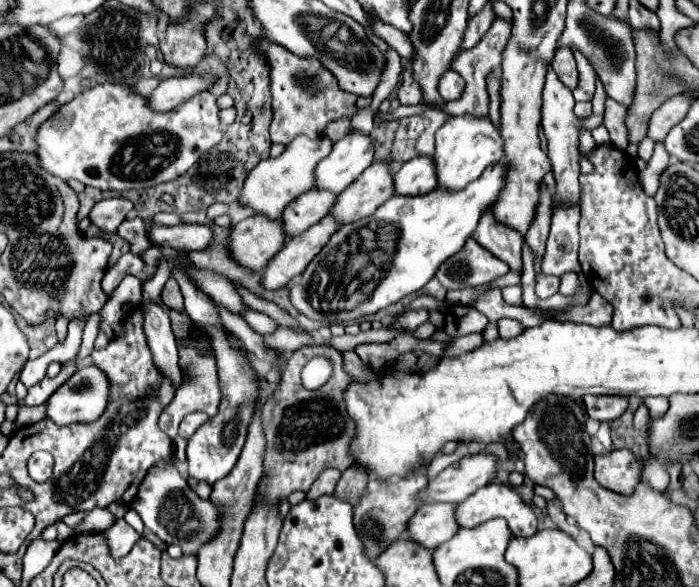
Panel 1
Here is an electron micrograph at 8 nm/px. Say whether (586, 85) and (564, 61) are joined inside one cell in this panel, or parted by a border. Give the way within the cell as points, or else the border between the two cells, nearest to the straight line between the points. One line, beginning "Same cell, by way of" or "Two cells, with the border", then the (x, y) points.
Two cells, with the border (571, 48), (579, 71), (579, 83), (576, 89), (574, 89), (574, 91), (572, 92)

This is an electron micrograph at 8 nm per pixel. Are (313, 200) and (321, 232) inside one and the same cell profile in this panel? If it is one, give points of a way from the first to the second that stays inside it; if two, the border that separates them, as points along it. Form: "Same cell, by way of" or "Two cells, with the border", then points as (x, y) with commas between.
Two cells, with the border (287, 238), (301, 235), (312, 225), (319, 223), (320, 219), (330, 215)

